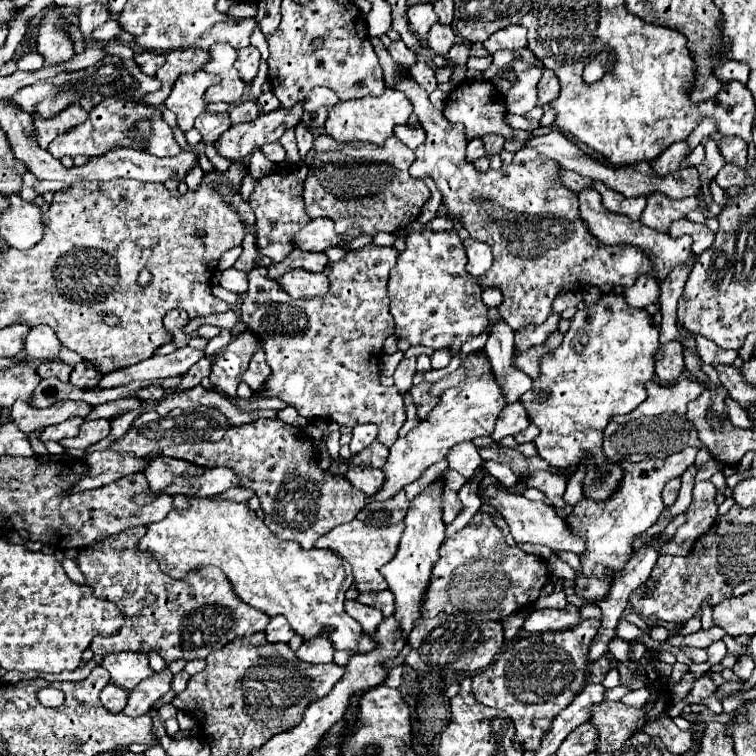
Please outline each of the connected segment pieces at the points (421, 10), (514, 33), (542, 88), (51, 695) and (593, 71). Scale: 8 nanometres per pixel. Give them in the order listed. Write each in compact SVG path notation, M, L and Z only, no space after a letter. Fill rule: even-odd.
M415 4L415 6L409 8L407 18L409 18L411 30L425 44L427 42L427 36L429 36L429 28L437 22L437 14L433 12L433 6L431 4Z
M513 24L507 26L505 30L497 30L497 34L491 34L483 46L493 54L497 50L517 50L517 48L525 48L527 46L527 32L523 26Z
M543 68L543 76L541 76L539 84L537 84L537 94L539 94L537 106L543 106L543 104L555 100L559 96L559 92L561 92L559 80L555 78L555 74L551 70L545 70Z
M52 686L45 687L39 690L39 692L37 692L37 699L39 700L39 702L41 702L41 704L46 707L56 708L61 706L61 704L64 702L63 694L59 694L58 696L58 694L56 693L63 692L56 690Z
M603 52L589 66L585 66L585 74L583 74L585 82L597 82L597 80L601 80L603 74L605 74L605 70L607 70L607 62L609 62L609 52Z

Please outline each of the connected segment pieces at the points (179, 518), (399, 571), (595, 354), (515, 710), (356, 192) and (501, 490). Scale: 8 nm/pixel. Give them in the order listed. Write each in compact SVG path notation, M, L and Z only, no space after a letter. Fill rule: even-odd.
M189 496L191 508L189 510L171 510L161 522L149 524L147 534L139 542L141 552L151 552L153 558L159 562L161 570L169 574L171 578L185 578L191 570L197 570L201 566L217 566L223 570L227 580L233 586L233 592L237 598L241 598L245 604L265 612L267 616L285 616L289 626L295 634L299 634L303 640L317 638L321 632L331 628L327 634L335 650L349 650L353 654L367 654L371 652L377 642L371 634L365 634L361 624L353 620L343 610L345 592L353 583L353 573L349 562L333 550L319 550L311 548L305 550L297 546L297 542L283 542L271 530L255 516L253 510L249 510L243 502L219 502L215 504L211 498L195 498Z
M441 478L427 486L419 496L415 496L409 504L407 516L405 516L405 532L401 536L399 550L395 558L381 568L381 574L389 582L389 590L395 594L395 618L401 624L403 636L409 636L413 622L421 616L421 598L427 590L429 578L431 578L431 568L437 562L439 556L439 546L445 540L445 524L441 520L443 512L443 500L441 500Z
M603 294L599 302L575 312L561 346L541 358L541 378L535 378L533 390L519 398L531 418L531 424L539 428L539 436L533 440L537 454L549 466L559 470L577 470L579 466L585 466L583 496L593 498L593 502L609 498L621 482L621 462L609 462L601 448L603 430L613 416L635 410L647 398L645 382L653 378L653 362L659 348L657 338L659 330L651 324L651 316L645 310L631 308L619 294Z
M583 620L569 630L531 634L501 652L493 666L487 666L481 674L473 676L473 694L477 702L501 708L509 714L517 728L515 744L523 750L535 750L553 718L583 690L589 642L599 626L599 620Z
M327 134L317 136L313 144L313 164L307 164L309 174L303 192L305 212L309 218L331 218L341 236L353 226L369 236L377 232L395 234L417 220L423 204L431 198L425 182L409 174L413 158L415 152L393 136L387 138L383 146L337 142Z
M493 482L493 486L485 486L485 490L481 490L479 496L485 496L487 502L503 516L515 542L535 542L535 544L547 546L551 550L559 550L559 552L567 550L567 552L575 552L575 554L581 554L585 550L585 538L571 532L567 528L565 520L559 518L555 514L555 510L551 506L547 506L545 502L531 502L525 496L515 494L509 488L505 488L501 482Z

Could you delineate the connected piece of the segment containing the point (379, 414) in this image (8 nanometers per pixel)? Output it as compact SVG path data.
M367 244L355 252L347 252L339 262L329 262L325 268L325 276L331 282L327 296L309 300L289 298L289 294L285 294L285 290L277 286L277 280L267 278L267 268L259 264L247 272L249 290L247 296L243 296L241 304L241 318L247 328L259 336L267 356L267 364L273 370L267 382L269 386L263 392L265 396L281 398L283 402L295 406L295 410L309 420L323 418L349 428L357 424L377 424L377 440L387 448L397 440L397 434L407 420L401 392L397 388L385 388L379 382L379 362L383 354L381 348L395 330L387 298L389 270L395 266L395 260L397 250L379 248L373 244Z

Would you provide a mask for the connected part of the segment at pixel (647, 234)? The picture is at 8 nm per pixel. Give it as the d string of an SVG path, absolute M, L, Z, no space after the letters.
M587 188L587 190L579 192L579 204L581 204L581 206L579 206L581 218L587 222L589 232L591 232L601 244L609 244L609 246L613 246L613 244L631 244L631 246L641 248L641 250L649 256L649 260L653 262L659 280L665 280L667 274L669 274L675 266L689 262L689 258L693 256L693 252L691 252L693 240L691 240L689 236L671 238L671 236L665 234L665 232L657 232L657 230L647 228L647 226L641 224L641 222L633 222L631 218L625 218L623 214L613 214L613 212L605 210L605 206L601 206L601 196L599 196L599 192L593 190L593 188Z

